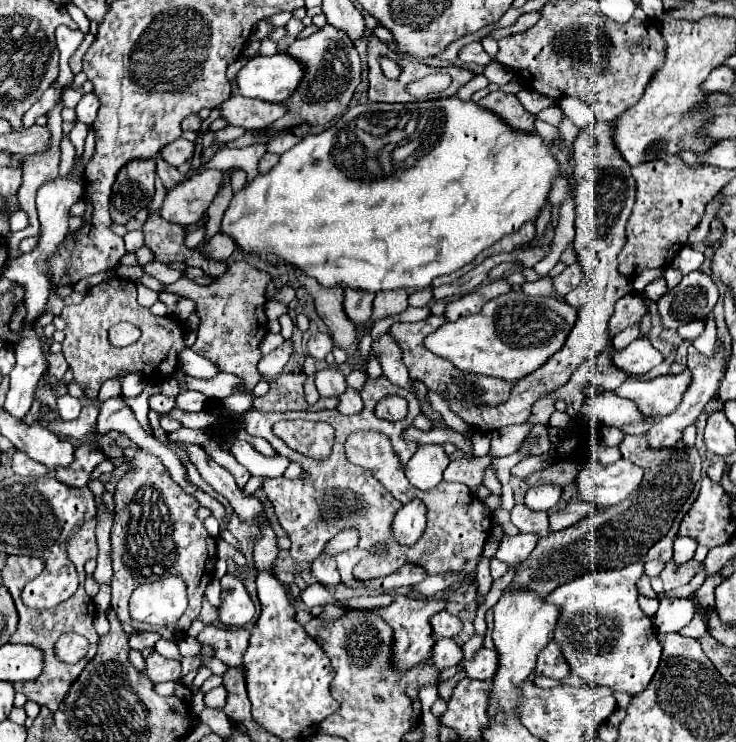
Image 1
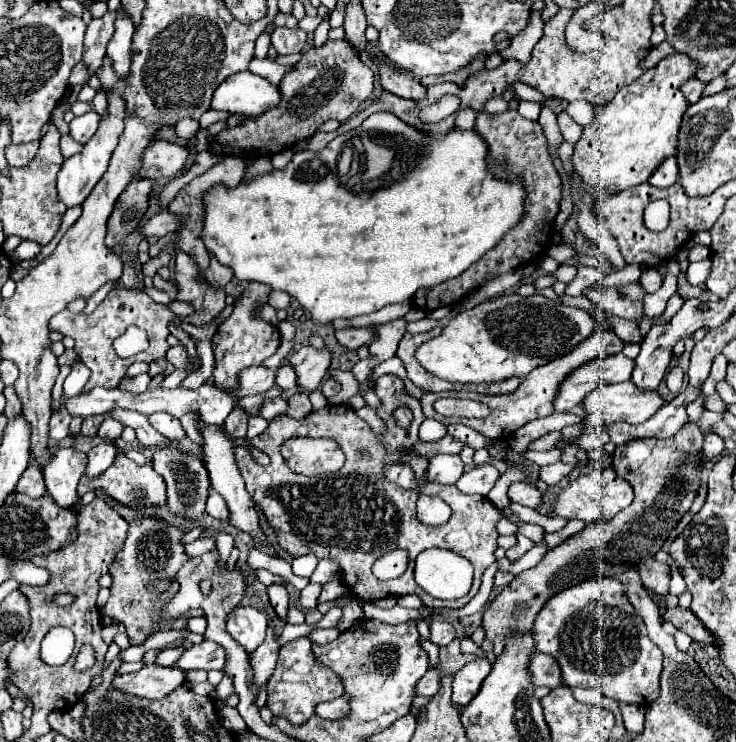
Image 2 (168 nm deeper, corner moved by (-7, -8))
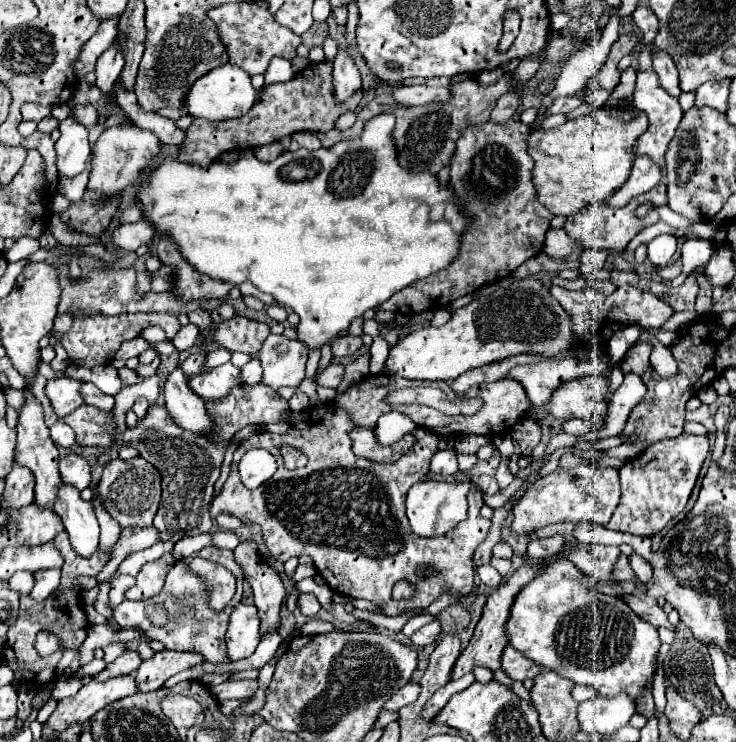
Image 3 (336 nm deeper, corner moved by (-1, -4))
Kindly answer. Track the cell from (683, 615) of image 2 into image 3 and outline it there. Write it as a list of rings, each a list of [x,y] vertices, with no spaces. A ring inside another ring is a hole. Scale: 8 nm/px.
[[[626,596],[624,600],[626,600],[626,604],[628,604],[642,620],[650,622],[652,626],[656,626],[656,628],[658,628],[658,626],[666,626],[666,628],[670,628],[670,630],[676,628],[676,626],[672,626],[672,624],[668,622],[666,612],[664,612],[664,608],[658,606],[656,598],[652,598],[652,596]]]

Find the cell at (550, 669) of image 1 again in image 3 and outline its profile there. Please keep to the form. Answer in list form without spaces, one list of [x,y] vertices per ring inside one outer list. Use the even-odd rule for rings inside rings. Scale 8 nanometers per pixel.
[[[512,646],[504,648],[502,654],[502,670],[512,678],[512,680],[528,680],[528,678],[536,678],[542,668],[538,664],[532,664],[532,660],[528,660],[526,656],[520,656],[520,652],[516,652]]]

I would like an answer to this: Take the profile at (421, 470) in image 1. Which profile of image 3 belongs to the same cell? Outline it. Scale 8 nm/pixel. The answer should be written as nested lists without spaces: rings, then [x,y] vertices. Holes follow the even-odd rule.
[[[438,450],[434,456],[432,456],[432,462],[430,462],[430,472],[436,474],[436,476],[446,476],[446,474],[456,474],[458,472],[458,462],[456,462],[456,454],[446,450]]]

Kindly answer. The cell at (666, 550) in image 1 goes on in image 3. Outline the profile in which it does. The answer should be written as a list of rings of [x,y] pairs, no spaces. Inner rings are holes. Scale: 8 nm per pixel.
[[[558,558],[544,574],[526,584],[510,612],[506,628],[510,644],[562,678],[596,688],[600,696],[628,692],[636,702],[656,674],[658,632],[620,598],[592,592],[584,586],[582,576],[570,560]]]

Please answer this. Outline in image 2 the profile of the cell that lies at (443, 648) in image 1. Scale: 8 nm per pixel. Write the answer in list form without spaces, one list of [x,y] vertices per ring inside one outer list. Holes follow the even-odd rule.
[[[428,670],[426,676],[420,678],[420,682],[416,684],[416,696],[424,696],[424,698],[434,696],[434,692],[438,692],[438,680],[440,680],[438,670]]]

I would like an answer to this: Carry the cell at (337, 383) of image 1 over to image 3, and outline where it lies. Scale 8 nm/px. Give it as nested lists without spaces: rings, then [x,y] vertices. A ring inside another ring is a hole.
[[[330,364],[316,380],[318,386],[326,386],[326,388],[336,388],[340,384],[340,378],[344,374],[344,366],[342,364]]]

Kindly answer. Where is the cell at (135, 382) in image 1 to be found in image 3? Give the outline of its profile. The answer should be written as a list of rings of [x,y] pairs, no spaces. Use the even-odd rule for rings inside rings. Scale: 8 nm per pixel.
[[[122,366],[122,368],[118,370],[118,376],[120,376],[120,380],[122,380],[124,386],[132,386],[132,384],[136,384],[138,378],[140,378],[140,374],[138,374],[136,370],[130,370],[130,368],[126,368],[126,366]]]

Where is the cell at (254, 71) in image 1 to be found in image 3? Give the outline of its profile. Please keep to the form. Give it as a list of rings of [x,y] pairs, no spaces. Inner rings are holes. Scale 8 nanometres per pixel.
[[[224,64],[194,82],[186,98],[186,110],[194,118],[206,118],[212,122],[228,120],[228,118],[244,116],[256,104],[256,98],[258,98],[258,92],[252,86],[250,76],[246,72],[240,72],[240,68],[236,68],[234,64]]]

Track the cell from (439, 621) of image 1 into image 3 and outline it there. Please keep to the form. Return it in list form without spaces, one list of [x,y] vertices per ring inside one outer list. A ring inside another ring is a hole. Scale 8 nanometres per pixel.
[[[434,620],[432,624],[426,624],[426,626],[422,626],[422,628],[416,632],[416,634],[412,636],[412,642],[414,642],[416,646],[428,646],[428,644],[436,642],[438,636],[440,636],[440,622]]]

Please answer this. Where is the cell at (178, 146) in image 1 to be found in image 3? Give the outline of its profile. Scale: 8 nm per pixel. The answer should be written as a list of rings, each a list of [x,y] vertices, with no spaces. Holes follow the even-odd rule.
[[[138,126],[106,128],[92,152],[92,172],[88,188],[110,198],[120,190],[124,190],[126,186],[134,184],[140,172],[146,168],[146,164],[150,164],[158,154],[160,154],[160,140],[154,136],[154,132],[140,130]]]

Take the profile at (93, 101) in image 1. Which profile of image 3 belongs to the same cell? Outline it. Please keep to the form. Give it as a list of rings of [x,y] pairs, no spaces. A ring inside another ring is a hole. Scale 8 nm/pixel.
[[[74,116],[60,122],[60,138],[56,142],[56,164],[62,176],[76,176],[86,168],[90,156],[88,130]]]

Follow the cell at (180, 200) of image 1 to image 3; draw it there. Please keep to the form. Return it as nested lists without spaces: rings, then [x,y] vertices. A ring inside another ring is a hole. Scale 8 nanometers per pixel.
[[[138,220],[134,224],[122,224],[114,230],[114,244],[124,250],[138,250],[142,244],[150,244],[156,236],[156,230],[148,220]]]

